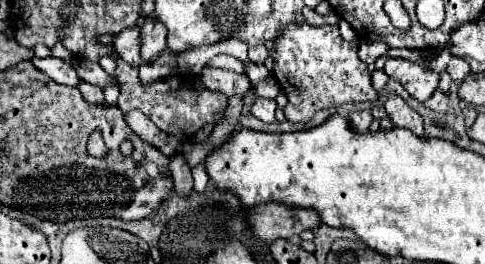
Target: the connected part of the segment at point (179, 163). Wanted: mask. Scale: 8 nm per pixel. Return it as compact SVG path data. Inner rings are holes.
M173 153L169 157L169 171L173 175L175 189L181 193L181 197L187 197L189 191L193 189L193 177L191 177L191 169L187 165L187 159L181 153Z

